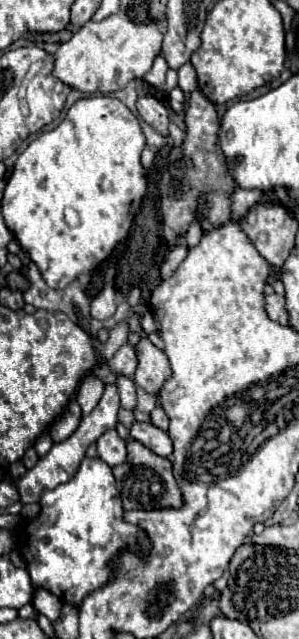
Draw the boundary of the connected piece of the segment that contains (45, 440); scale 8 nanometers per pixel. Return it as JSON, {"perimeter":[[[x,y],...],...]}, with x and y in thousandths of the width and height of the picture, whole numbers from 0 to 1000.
{"perimeter":[[[157,671],[120,690],[114,701],[120,703],[130,714],[147,714],[171,703],[174,696],[177,689],[171,685],[164,673]]]}

